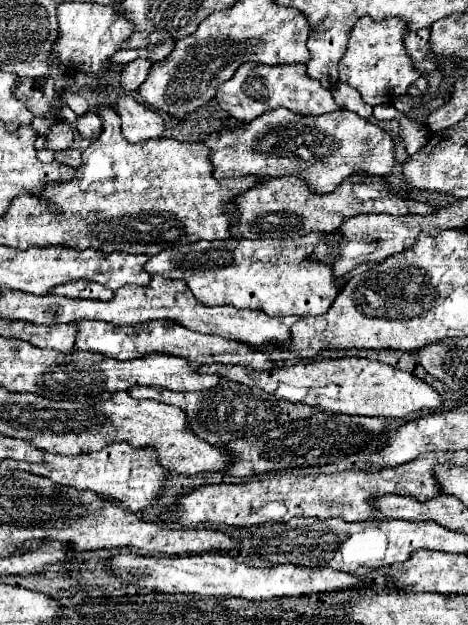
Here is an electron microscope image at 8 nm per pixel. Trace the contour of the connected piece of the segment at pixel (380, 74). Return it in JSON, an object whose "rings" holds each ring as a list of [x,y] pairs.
{"rings":[[[369,16],[359,18],[349,32],[349,42],[345,56],[339,62],[339,82],[345,82],[359,90],[361,98],[369,106],[377,104],[393,104],[407,88],[421,76],[413,68],[413,60],[407,56],[403,46],[403,36],[407,34],[405,22],[401,18],[387,18],[387,20],[373,20]]]}

